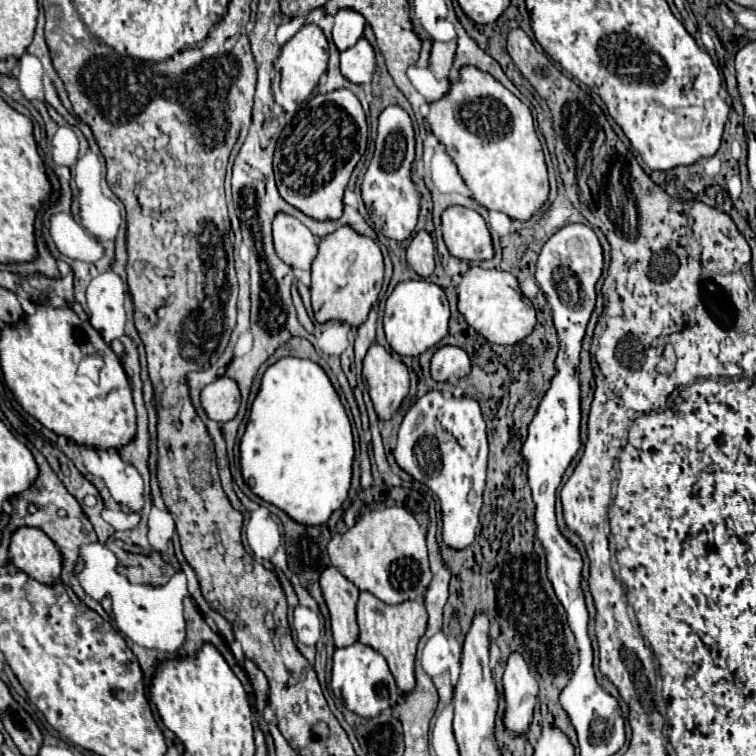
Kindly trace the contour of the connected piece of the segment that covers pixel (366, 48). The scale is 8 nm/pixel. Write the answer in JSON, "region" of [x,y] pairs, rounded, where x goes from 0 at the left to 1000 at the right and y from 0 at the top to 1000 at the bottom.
{"region":[[[478,49],[467,62],[451,70],[451,97],[467,110],[488,110],[496,94],[496,67],[491,57]]]}

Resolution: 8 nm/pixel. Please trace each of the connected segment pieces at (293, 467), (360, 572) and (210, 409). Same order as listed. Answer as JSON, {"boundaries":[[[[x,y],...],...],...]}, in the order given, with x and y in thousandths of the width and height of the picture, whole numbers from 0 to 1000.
{"boundaries":[[[[374,472],[351,491],[345,517],[335,530],[316,594],[321,634],[332,644],[332,649],[348,663],[377,676],[388,689],[396,689],[398,694],[430,694],[438,679],[446,676],[459,660],[470,607],[464,560],[433,493],[417,478]]],[[[536,671],[496,673],[478,684],[467,700],[454,708],[443,708],[435,721],[435,737],[440,750],[456,761],[475,782],[488,782],[499,792],[515,800],[549,795],[562,790],[573,758],[562,724],[565,702]]],[[[290,499],[266,517],[266,536],[276,554],[287,560],[300,560],[313,549],[319,533],[319,517],[313,507],[303,499]]]]}

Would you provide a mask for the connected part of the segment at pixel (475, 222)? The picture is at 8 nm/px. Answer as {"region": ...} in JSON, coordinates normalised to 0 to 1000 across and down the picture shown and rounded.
{"region":[[[594,274],[586,287],[586,316],[594,335],[604,343],[652,343],[652,319],[642,290],[618,274]]]}

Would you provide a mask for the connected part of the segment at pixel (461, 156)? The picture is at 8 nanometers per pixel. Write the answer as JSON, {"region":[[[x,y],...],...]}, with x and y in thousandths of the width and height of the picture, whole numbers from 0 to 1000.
{"region":[[[612,89],[610,104],[597,112],[597,120],[586,131],[570,136],[570,147],[562,157],[570,173],[591,194],[591,202],[602,213],[610,234],[615,237],[615,245],[623,250],[626,263],[634,271],[663,279],[684,292],[700,292],[718,274],[726,261],[726,234],[702,147],[689,131],[684,131],[649,99],[628,89]]]}

